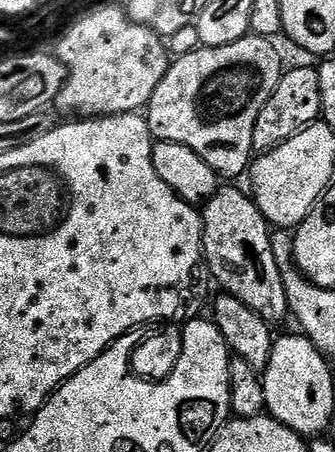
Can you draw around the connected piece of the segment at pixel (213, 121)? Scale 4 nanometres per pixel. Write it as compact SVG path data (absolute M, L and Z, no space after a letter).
M250 36L223 48L207 46L174 57L147 107L147 121L154 139L191 148L191 152L203 156L222 179L237 180L233 178L239 177L244 170L246 173L255 158L253 137L259 112L263 112L267 100L271 100L283 73L281 54L272 44L268 37Z

